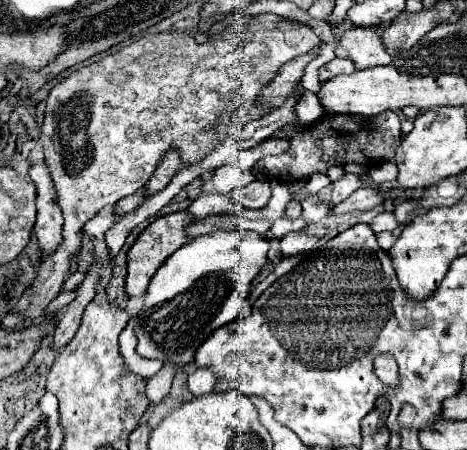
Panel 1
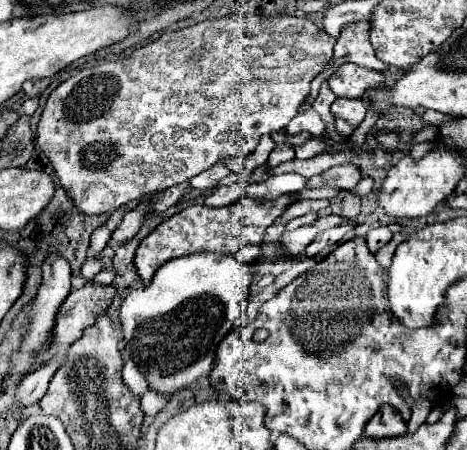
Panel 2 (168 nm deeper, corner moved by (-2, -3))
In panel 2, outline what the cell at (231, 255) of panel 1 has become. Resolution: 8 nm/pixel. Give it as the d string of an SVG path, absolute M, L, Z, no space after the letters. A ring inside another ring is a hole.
M210 251L192 253L164 263L152 277L150 285L132 291L124 299L120 307L124 355L142 367L150 387L172 395L172 391L180 391L182 387L192 385L196 379L210 375L218 343L244 311L248 287L254 279L254 267L256 263L242 263L236 255L218 255Z

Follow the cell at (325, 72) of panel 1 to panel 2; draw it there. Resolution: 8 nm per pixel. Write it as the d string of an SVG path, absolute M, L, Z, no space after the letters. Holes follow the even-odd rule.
M354 63L342 65L328 79L330 89L338 97L350 97L350 99L362 97L362 91L366 91L366 87L378 87L382 83L384 83L382 73L378 73L374 69L366 69L366 67L354 65Z

